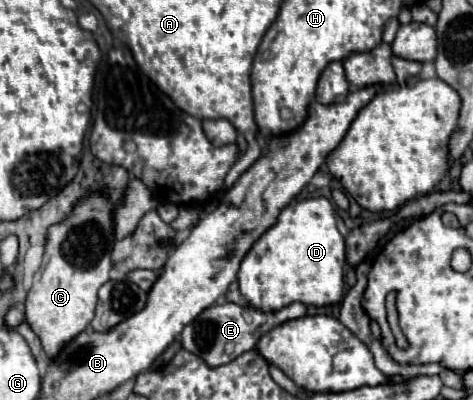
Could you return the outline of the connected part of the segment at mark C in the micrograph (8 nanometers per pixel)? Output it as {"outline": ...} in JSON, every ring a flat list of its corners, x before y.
{"outline":[[94,193,80,201,72,215,58,225,52,225,46,239,46,253,32,289,26,297,26,323,40,337,48,359,84,331,94,319,98,289,108,281,112,269,110,251,114,245,114,203,104,195]]}

